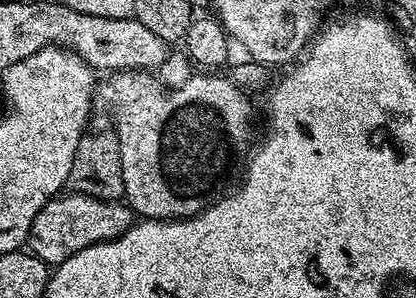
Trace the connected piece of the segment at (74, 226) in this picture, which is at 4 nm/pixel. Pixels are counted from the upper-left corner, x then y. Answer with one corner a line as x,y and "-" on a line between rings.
65,192
51,199
50,202
41,209
39,216
35,216
35,220
29,229
29,241
27,246
35,257
45,262
46,266
56,268
60,266
61,263
66,262
71,256
83,252
83,248
91,248
100,242
110,242
119,236
123,236
125,232
133,227
134,221
135,215
133,208
124,201
108,202
107,200
95,200
91,196

